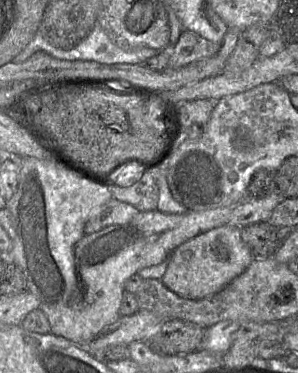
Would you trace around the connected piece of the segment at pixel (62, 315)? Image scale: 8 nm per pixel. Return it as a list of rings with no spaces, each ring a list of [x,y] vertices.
[[[234,204],[201,211],[187,211],[184,214],[168,214],[158,210],[141,211],[130,221],[106,227],[93,234],[85,234],[75,245],[74,264],[78,282],[83,289],[83,297],[73,303],[41,303],[40,308],[45,313],[51,327],[51,334],[64,337],[79,346],[85,346],[95,338],[105,327],[117,321],[126,281],[145,267],[161,263],[182,243],[230,223],[231,216],[237,211]]]

